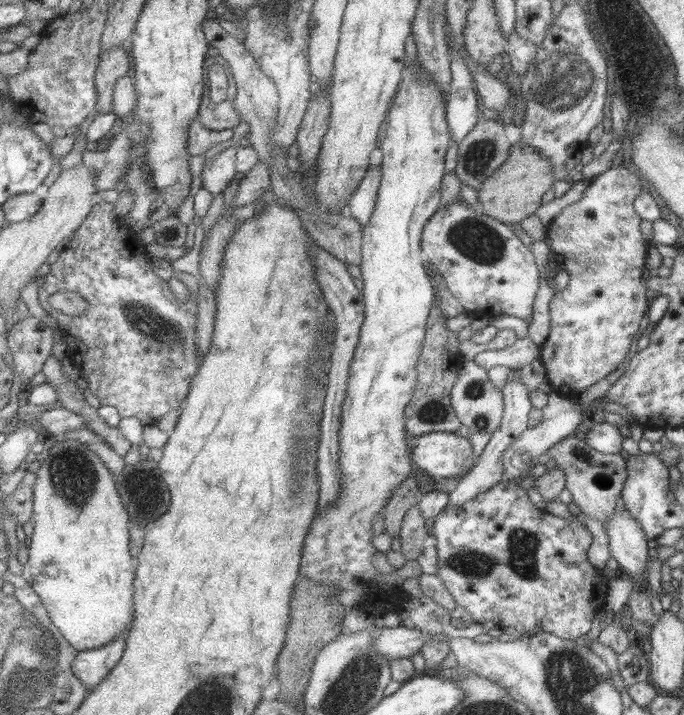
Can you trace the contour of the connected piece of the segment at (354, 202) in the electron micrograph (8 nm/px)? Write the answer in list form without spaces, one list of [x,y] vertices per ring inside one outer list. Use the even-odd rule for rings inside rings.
[[[381,148],[373,152],[373,162],[374,166],[369,170],[368,176],[348,201],[350,207],[348,214],[358,219],[365,229],[376,213],[383,185],[385,152]]]

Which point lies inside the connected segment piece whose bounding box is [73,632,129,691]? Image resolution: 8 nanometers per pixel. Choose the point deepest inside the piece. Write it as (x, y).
(93, 667)

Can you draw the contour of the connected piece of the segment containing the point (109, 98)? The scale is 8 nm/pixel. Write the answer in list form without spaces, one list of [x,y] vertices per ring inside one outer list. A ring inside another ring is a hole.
[[[122,45],[103,55],[102,64],[97,74],[100,100],[96,116],[108,114],[115,110],[115,88],[118,81],[124,78],[132,68],[130,51]]]

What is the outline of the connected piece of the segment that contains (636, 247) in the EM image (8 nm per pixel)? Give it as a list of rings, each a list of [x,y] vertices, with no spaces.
[[[626,166],[610,167],[593,178],[584,196],[578,202],[566,206],[547,227],[556,262],[560,269],[569,273],[569,285],[557,292],[550,301],[550,334],[540,346],[539,359],[544,363],[553,392],[579,396],[608,376],[623,362],[634,336],[640,330],[644,312],[648,310],[648,289],[642,280],[644,268],[648,267],[648,249],[652,245],[642,237],[641,217],[636,213],[633,203],[641,191],[640,179]]]

